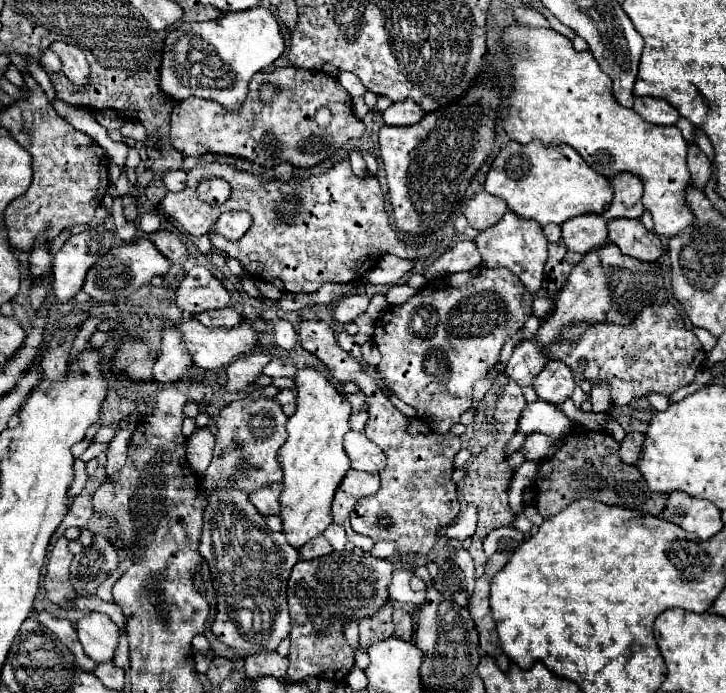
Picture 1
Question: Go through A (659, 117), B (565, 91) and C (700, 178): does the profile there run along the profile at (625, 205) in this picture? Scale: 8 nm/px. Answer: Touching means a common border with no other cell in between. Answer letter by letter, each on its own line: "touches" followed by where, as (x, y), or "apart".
A: apart
B: touches (638, 178)
C: apart

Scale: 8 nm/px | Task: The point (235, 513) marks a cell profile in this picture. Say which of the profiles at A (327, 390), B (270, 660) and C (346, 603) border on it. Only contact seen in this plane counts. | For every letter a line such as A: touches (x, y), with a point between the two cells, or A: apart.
A: touches (289, 543)
B: touches (255, 653)
C: touches (286, 596)

